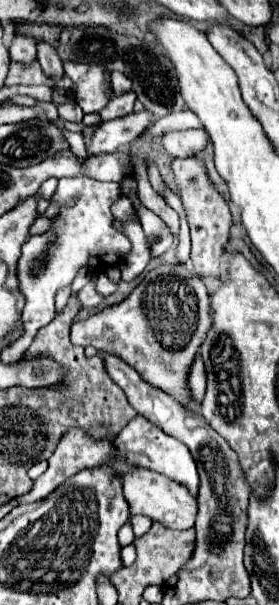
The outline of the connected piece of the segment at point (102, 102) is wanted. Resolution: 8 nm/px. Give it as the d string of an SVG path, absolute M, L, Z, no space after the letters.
M64 64L66 76L74 82L76 100L86 114L100 112L112 98L106 82L106 70L86 64Z

